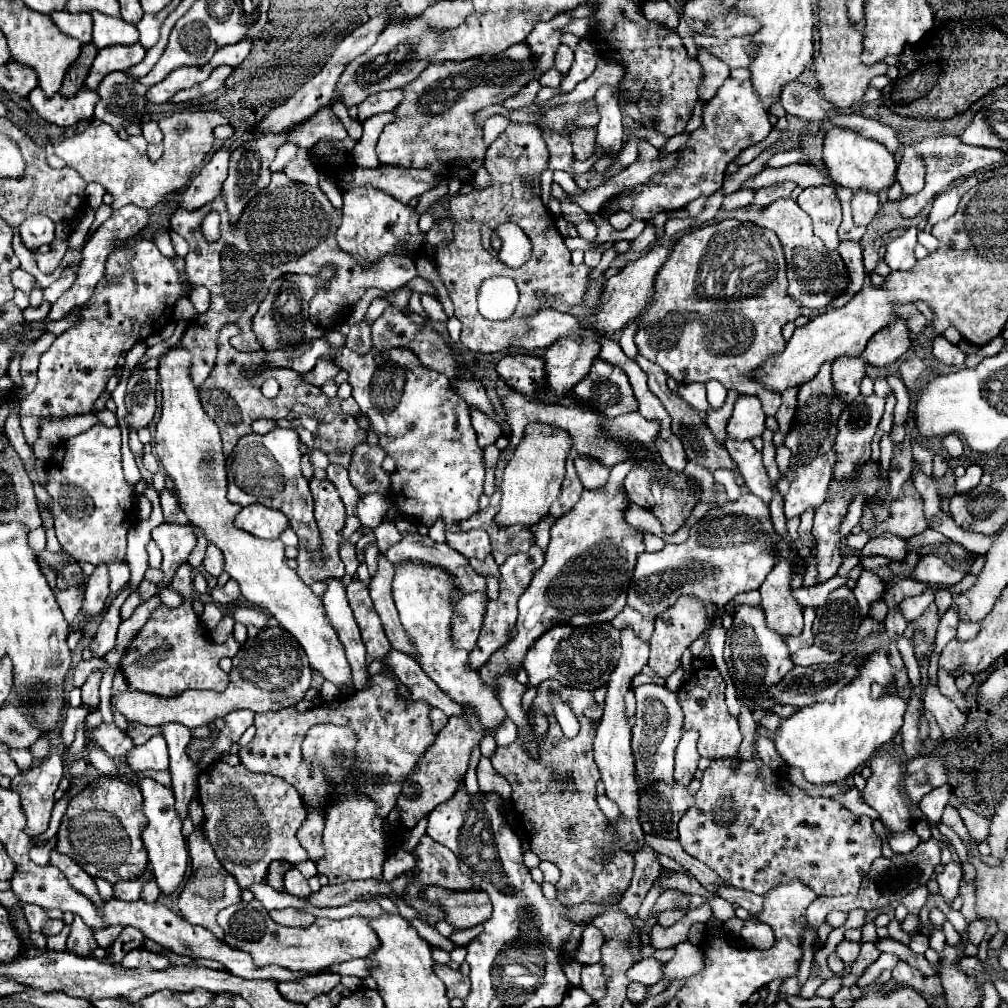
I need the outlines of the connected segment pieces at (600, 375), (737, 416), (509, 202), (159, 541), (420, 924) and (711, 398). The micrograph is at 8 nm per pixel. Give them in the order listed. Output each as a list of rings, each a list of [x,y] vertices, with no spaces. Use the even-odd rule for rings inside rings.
[[[594,359],[588,377],[584,377],[572,391],[584,401],[592,401],[596,409],[608,417],[638,409],[626,373],[602,359]]]
[[[740,395],[734,403],[734,411],[728,421],[728,433],[730,433],[730,437],[734,437],[738,441],[758,437],[766,429],[764,419],[766,419],[766,415],[762,411],[758,397]]]
[[[510,123],[508,129],[488,147],[484,167],[492,177],[490,187],[480,191],[472,189],[466,195],[452,195],[448,197],[448,203],[436,201],[434,205],[428,207],[428,213],[434,215],[434,223],[438,223],[442,217],[448,217],[452,221],[452,233],[454,233],[452,241],[436,245],[432,259],[448,291],[448,297],[454,303],[454,315],[462,323],[462,335],[460,335],[462,345],[476,353],[500,353],[510,349],[514,341],[530,333],[528,319],[544,309],[538,293],[542,293],[546,299],[554,299],[556,303],[566,303],[568,307],[578,305],[590,287],[590,267],[572,265],[570,251],[564,245],[562,235],[560,233],[556,235],[554,215],[544,207],[542,199],[534,195],[532,189],[524,183],[526,177],[538,177],[542,171],[548,169],[548,149],[536,125]],[[506,221],[512,221],[518,227],[522,227],[522,231],[532,241],[532,255],[518,269],[500,263],[496,255],[484,249],[480,239],[482,225],[494,229]],[[492,275],[508,275],[516,279],[520,291],[520,303],[508,321],[488,321],[478,313],[478,305],[476,305],[478,289],[482,281]]]
[[[162,523],[156,529],[152,529],[152,539],[160,547],[164,561],[162,561],[162,571],[164,579],[160,587],[166,587],[176,569],[188,561],[188,555],[194,549],[194,535],[192,535],[192,525],[176,525],[176,523]]]
[[[412,919],[410,921],[410,925],[418,931],[418,935],[422,937],[422,939],[426,939],[430,945],[434,945],[434,947],[440,947],[440,949],[446,949],[446,951],[450,951],[452,947],[454,947],[454,943],[450,943],[446,937],[442,937],[432,925],[428,925],[426,921],[420,921],[420,919]]]
[[[708,381],[708,383],[706,383],[706,389],[708,389],[708,403],[710,403],[714,409],[722,407],[724,401],[726,401],[728,391],[726,391],[718,381]]]

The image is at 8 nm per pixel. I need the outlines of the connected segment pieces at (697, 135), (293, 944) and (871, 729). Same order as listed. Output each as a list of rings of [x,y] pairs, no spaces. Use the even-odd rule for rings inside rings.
[[[728,77],[718,93],[704,105],[702,125],[690,133],[690,141],[682,147],[682,161],[666,173],[656,173],[646,185],[638,185],[622,193],[624,211],[632,211],[639,220],[652,220],[658,213],[670,209],[682,209],[700,195],[712,195],[720,189],[724,181],[726,165],[746,147],[760,143],[768,137],[772,125],[768,121],[768,111],[762,105],[762,99],[756,95],[750,79],[732,79]],[[632,193],[636,199],[632,201]]]
[[[252,899],[250,903],[236,903],[218,913],[218,925],[222,925],[226,937],[224,941],[230,947],[248,951],[256,965],[282,965],[292,971],[322,971],[330,965],[344,963],[358,957],[368,957],[378,949],[378,937],[374,929],[370,927],[368,917],[348,917],[342,921],[332,919],[316,919],[310,927],[282,927],[274,923],[268,915],[268,911]]]
[[[874,651],[858,665],[860,675],[854,677],[834,699],[834,703],[816,703],[798,709],[792,717],[782,719],[776,731],[776,751],[780,757],[794,767],[804,771],[810,783],[836,783],[852,775],[864,765],[876,749],[884,747],[900,733],[906,701],[898,693],[884,693],[872,699],[870,685],[878,683],[884,687],[896,685],[896,667],[890,665],[886,651]]]

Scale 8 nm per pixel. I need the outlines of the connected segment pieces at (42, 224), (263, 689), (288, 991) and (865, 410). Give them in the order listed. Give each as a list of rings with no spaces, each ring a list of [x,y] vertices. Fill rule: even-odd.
[[[32,215],[20,225],[20,237],[26,249],[34,251],[36,247],[50,245],[54,241],[54,223],[46,215]]]
[[[268,623],[264,631],[254,639],[246,639],[232,659],[230,685],[226,691],[184,691],[178,697],[158,697],[142,691],[124,691],[110,699],[112,713],[122,713],[126,721],[142,723],[142,725],[164,725],[166,721],[182,723],[188,729],[208,727],[218,717],[226,717],[236,709],[250,709],[254,713],[266,713],[274,709],[282,709],[284,705],[296,705],[306,691],[310,689],[312,669],[302,653],[302,647],[286,629],[278,623]]]
[[[318,973],[318,975],[310,975],[298,981],[290,981],[290,983],[278,983],[278,991],[282,993],[284,999],[292,1001],[292,1003],[310,1003],[314,997],[328,993],[330,989],[334,989],[334,985],[340,983],[340,977],[334,973]]]
[[[858,395],[844,411],[842,417],[838,421],[838,437],[836,437],[836,453],[838,453],[838,461],[834,465],[834,479],[846,479],[846,477],[854,477],[858,465],[866,463],[870,459],[870,443],[872,437],[876,435],[878,423],[882,419],[884,413],[884,399],[874,395]]]

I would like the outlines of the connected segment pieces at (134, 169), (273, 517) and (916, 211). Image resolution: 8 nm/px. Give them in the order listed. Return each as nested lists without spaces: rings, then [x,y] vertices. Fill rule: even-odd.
[[[184,110],[161,119],[158,125],[164,136],[164,152],[156,163],[150,163],[146,155],[138,153],[128,141],[122,141],[108,123],[88,127],[86,131],[56,143],[54,153],[64,159],[68,167],[76,169],[84,177],[84,181],[96,181],[104,185],[106,191],[114,197],[112,209],[120,209],[122,205],[130,203],[144,209],[152,209],[154,205],[164,201],[166,195],[182,189],[190,181],[192,173],[202,165],[204,157],[212,149],[212,129],[224,123],[228,121],[216,111]],[[128,179],[132,179],[130,187]]]
[[[250,505],[238,513],[234,525],[260,539],[278,539],[280,533],[288,527],[288,521],[274,509],[266,509],[264,505]]]
[[[946,135],[946,137],[934,137],[934,139],[924,139],[920,143],[914,143],[914,149],[918,149],[918,153],[922,153],[922,157],[926,159],[926,191],[916,193],[914,197],[906,197],[900,205],[900,213],[904,213],[904,217],[912,219],[916,215],[920,215],[920,211],[926,207],[926,203],[948,189],[950,183],[954,183],[960,177],[968,177],[976,171],[984,171],[988,169],[992,163],[1004,159],[1004,153],[1000,149],[986,149],[986,147],[972,147],[972,145],[962,145],[962,141],[958,141],[958,137],[954,135]]]

